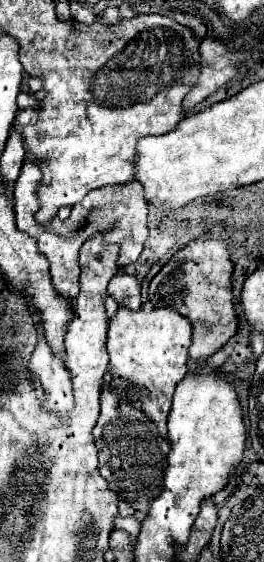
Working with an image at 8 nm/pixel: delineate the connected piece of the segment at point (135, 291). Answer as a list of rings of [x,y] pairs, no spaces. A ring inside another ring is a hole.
[[[124,270],[116,272],[116,276],[110,280],[108,294],[114,296],[118,304],[128,306],[130,310],[140,310],[140,282]]]

